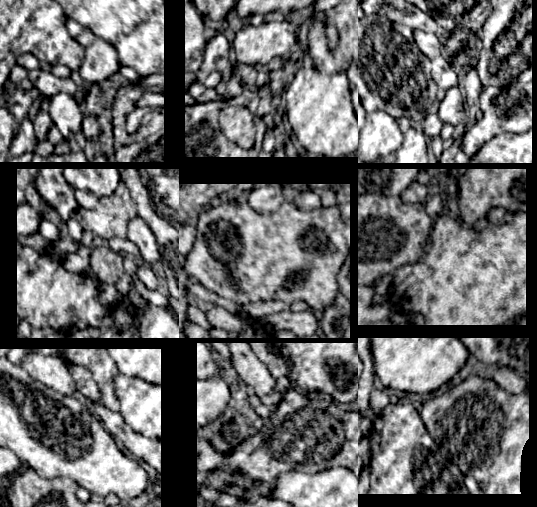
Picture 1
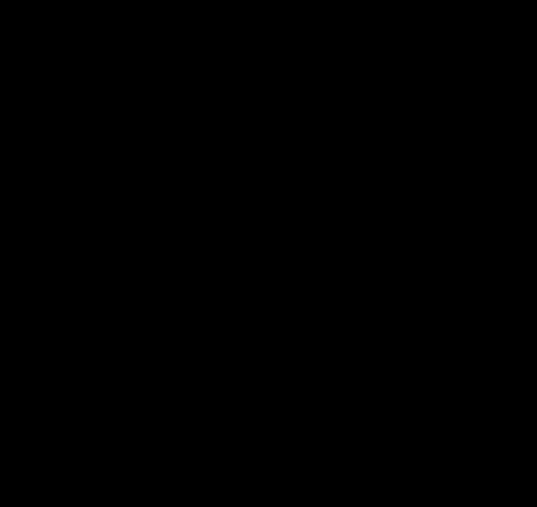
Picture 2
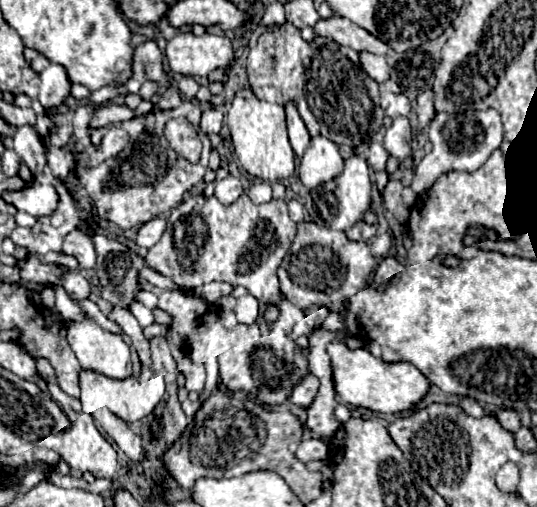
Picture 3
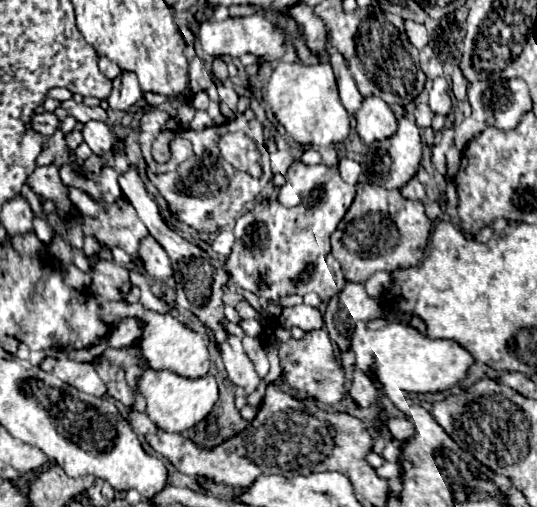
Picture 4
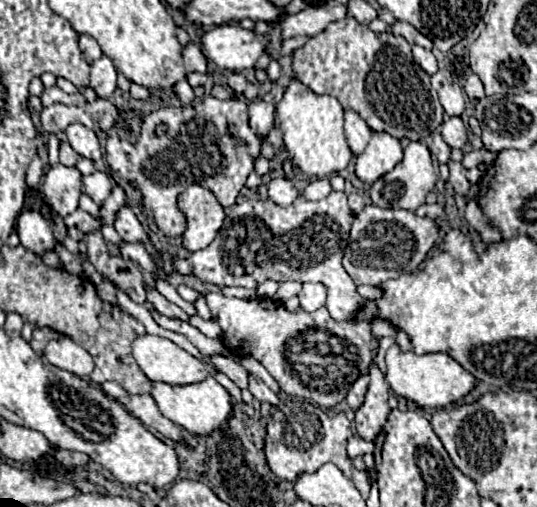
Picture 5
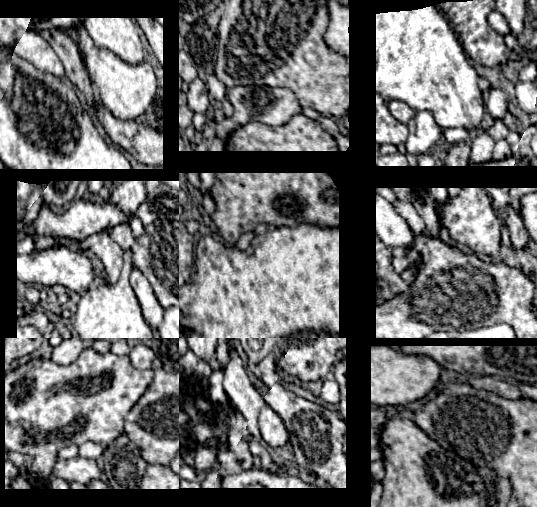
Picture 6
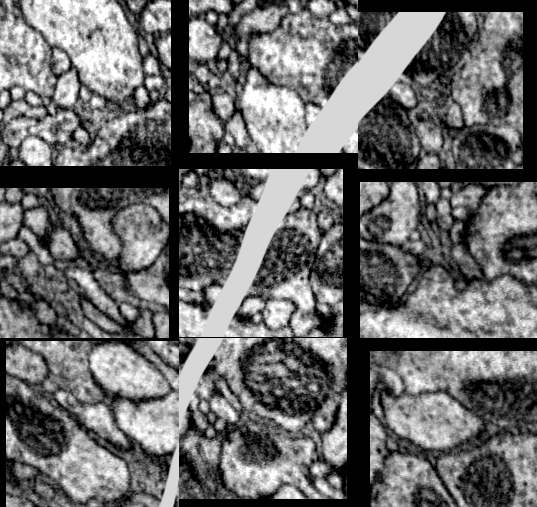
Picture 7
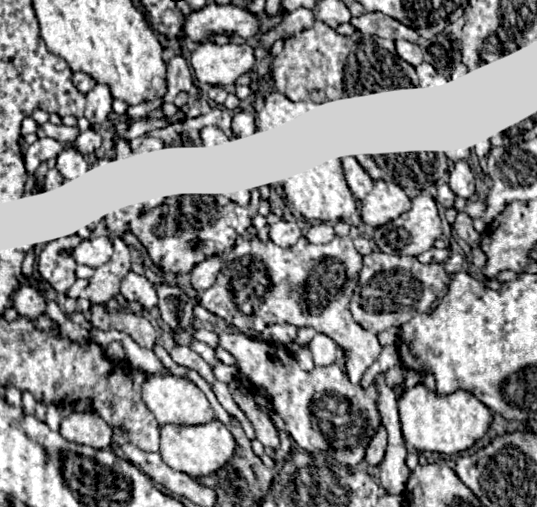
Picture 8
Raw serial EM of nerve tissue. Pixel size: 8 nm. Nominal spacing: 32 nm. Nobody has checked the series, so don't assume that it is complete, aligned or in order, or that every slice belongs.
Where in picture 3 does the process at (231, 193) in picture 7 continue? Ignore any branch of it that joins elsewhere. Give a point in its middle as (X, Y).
(229, 190)

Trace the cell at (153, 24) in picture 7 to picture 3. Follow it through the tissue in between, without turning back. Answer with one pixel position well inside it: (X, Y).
(210, 11)

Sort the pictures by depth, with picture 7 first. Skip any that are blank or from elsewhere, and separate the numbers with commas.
7, 5, 8, 3, 1, 4, 6

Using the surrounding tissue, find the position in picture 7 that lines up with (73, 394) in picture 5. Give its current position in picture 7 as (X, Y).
(27, 405)

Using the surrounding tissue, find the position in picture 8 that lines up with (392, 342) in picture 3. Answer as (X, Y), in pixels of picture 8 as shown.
(447, 368)

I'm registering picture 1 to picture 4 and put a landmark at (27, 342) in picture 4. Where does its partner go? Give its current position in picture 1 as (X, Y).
(27, 319)

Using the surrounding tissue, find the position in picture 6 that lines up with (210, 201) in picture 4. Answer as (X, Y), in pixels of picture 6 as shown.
(308, 350)

